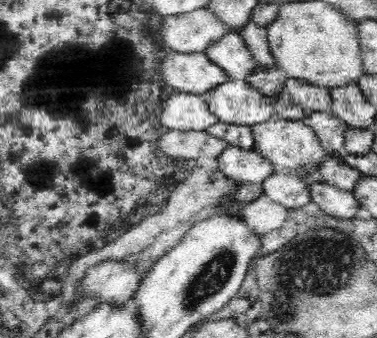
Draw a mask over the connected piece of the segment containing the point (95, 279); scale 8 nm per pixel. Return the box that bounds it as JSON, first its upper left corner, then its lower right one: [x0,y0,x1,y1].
[78,260,139,303]

